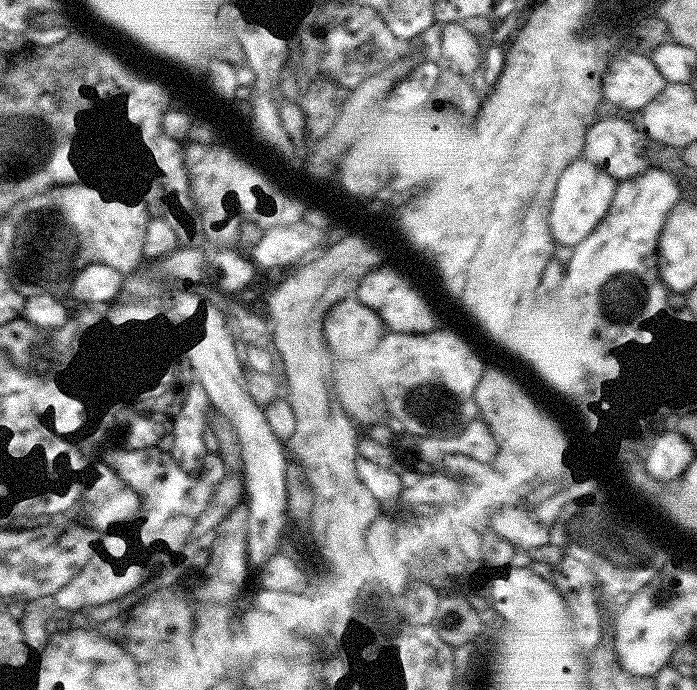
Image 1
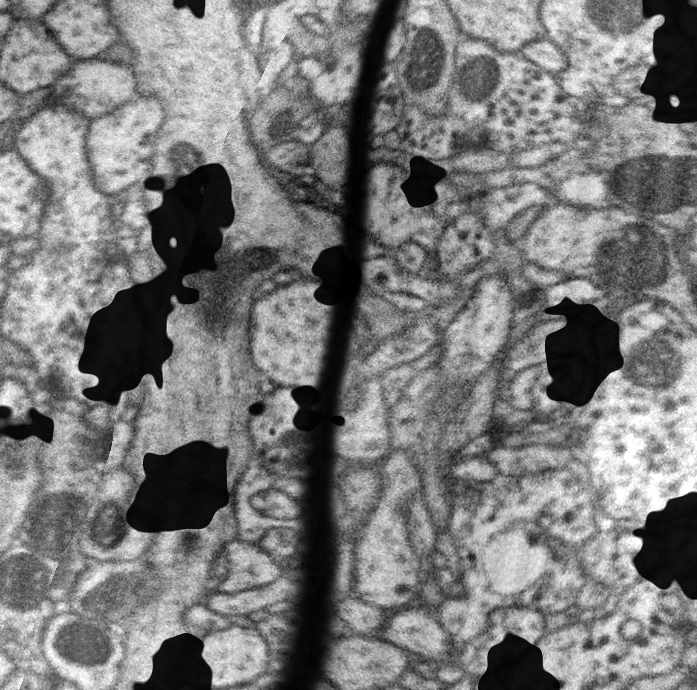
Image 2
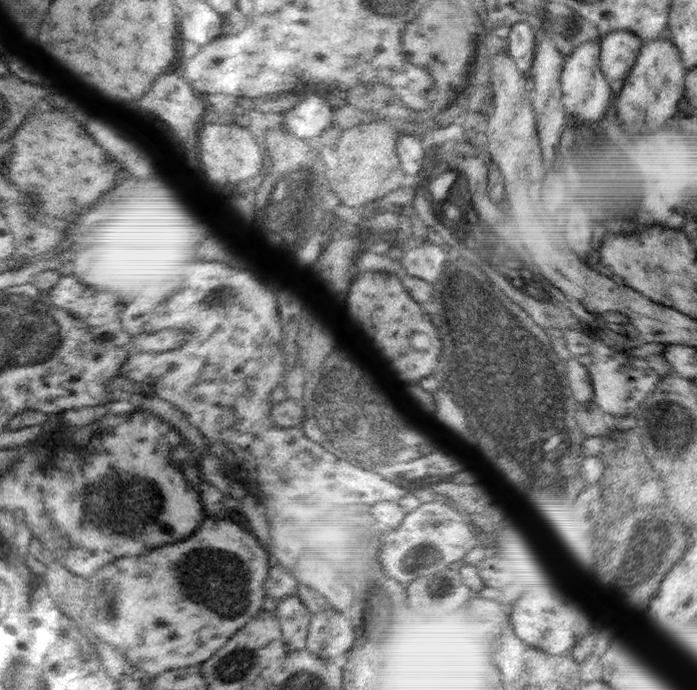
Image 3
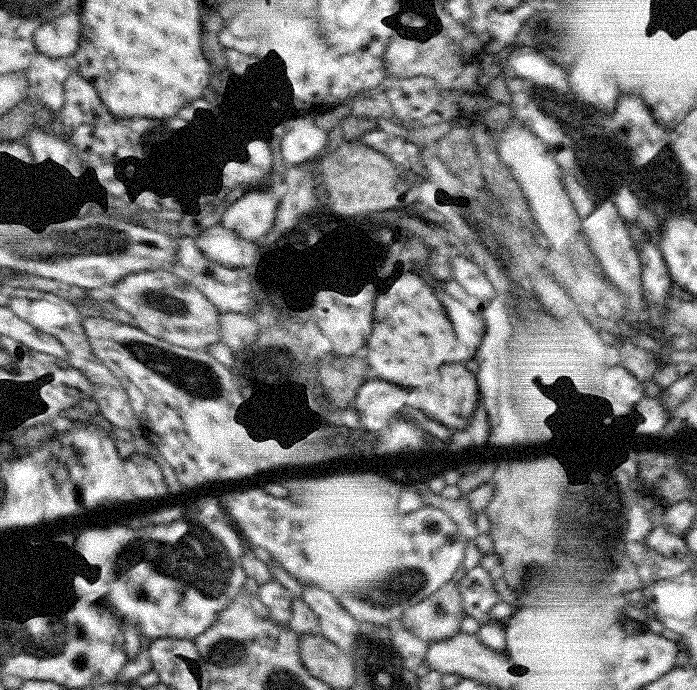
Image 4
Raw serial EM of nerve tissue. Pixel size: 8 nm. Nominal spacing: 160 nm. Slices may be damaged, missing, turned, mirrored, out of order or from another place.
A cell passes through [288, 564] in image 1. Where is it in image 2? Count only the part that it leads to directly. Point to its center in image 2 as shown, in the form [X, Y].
[360, 616]

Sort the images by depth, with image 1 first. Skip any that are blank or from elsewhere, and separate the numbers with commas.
1, 2, 3, 4

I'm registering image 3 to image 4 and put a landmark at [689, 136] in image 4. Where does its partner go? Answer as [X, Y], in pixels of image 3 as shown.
[635, 136]

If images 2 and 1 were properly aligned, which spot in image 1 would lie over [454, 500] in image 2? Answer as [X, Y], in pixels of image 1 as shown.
[214, 472]

